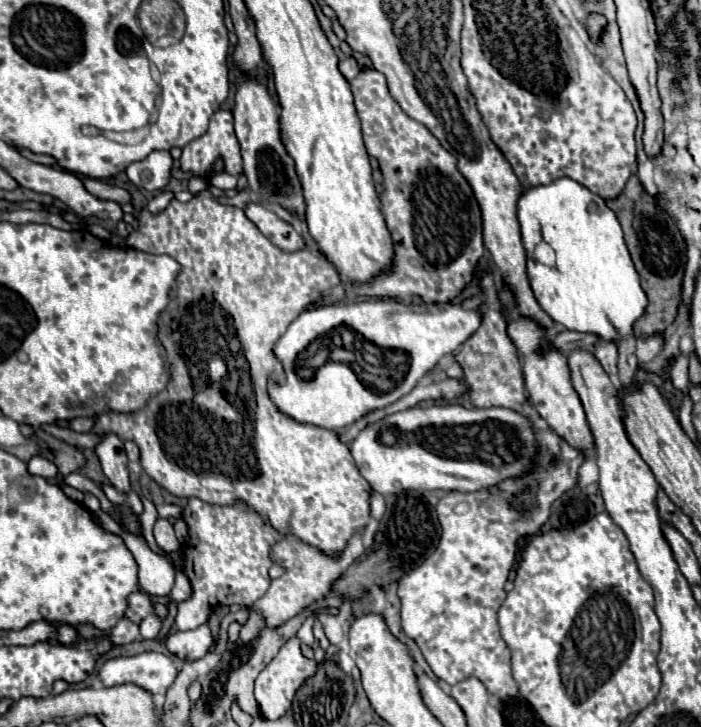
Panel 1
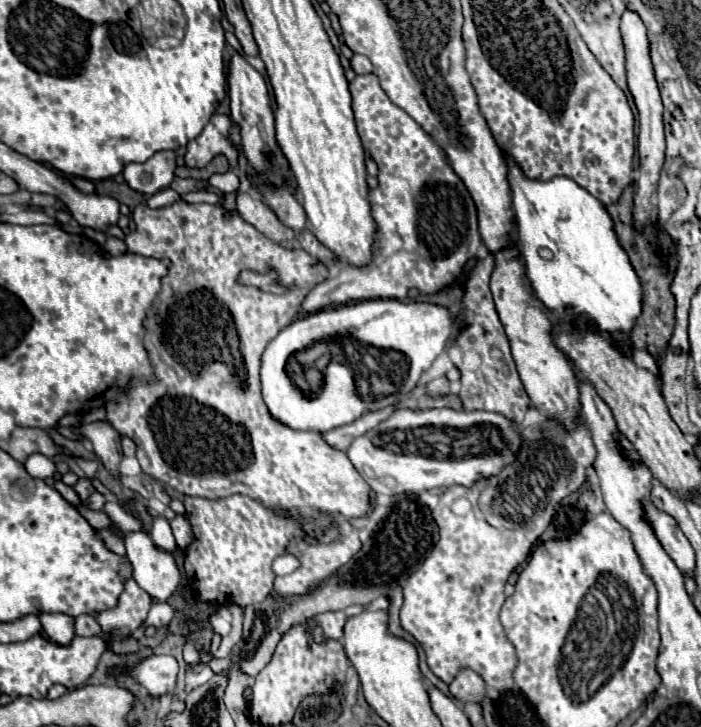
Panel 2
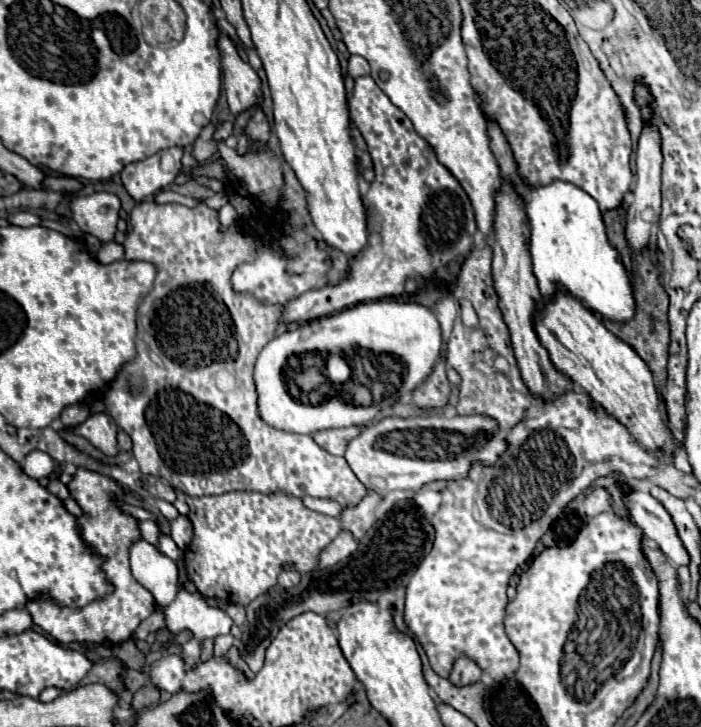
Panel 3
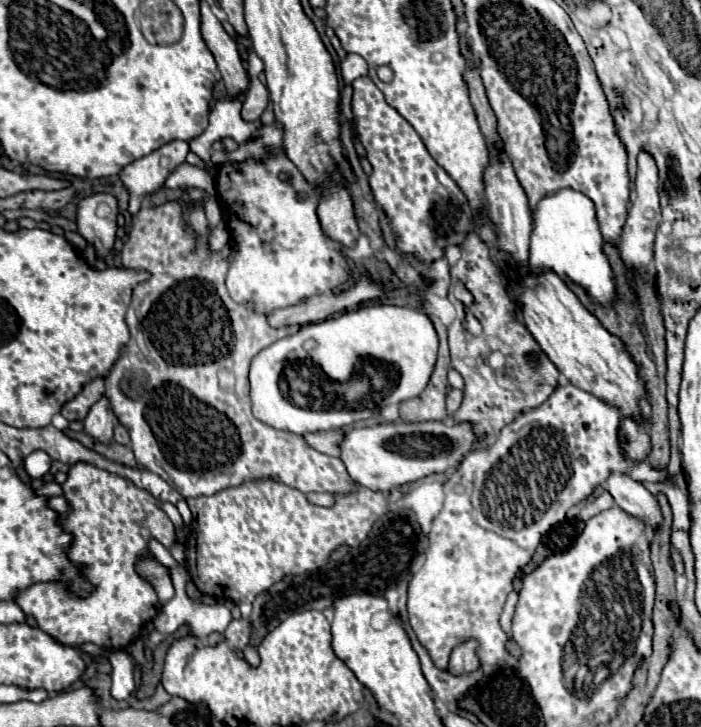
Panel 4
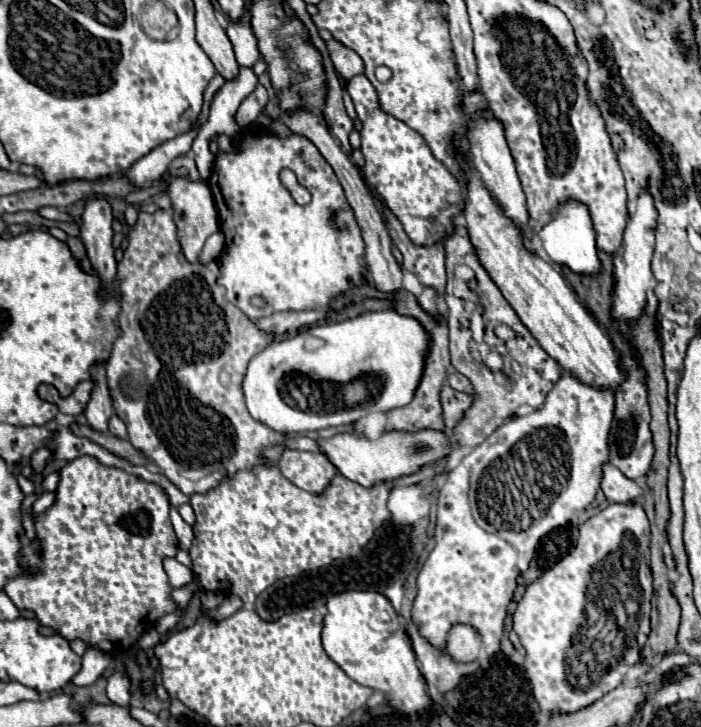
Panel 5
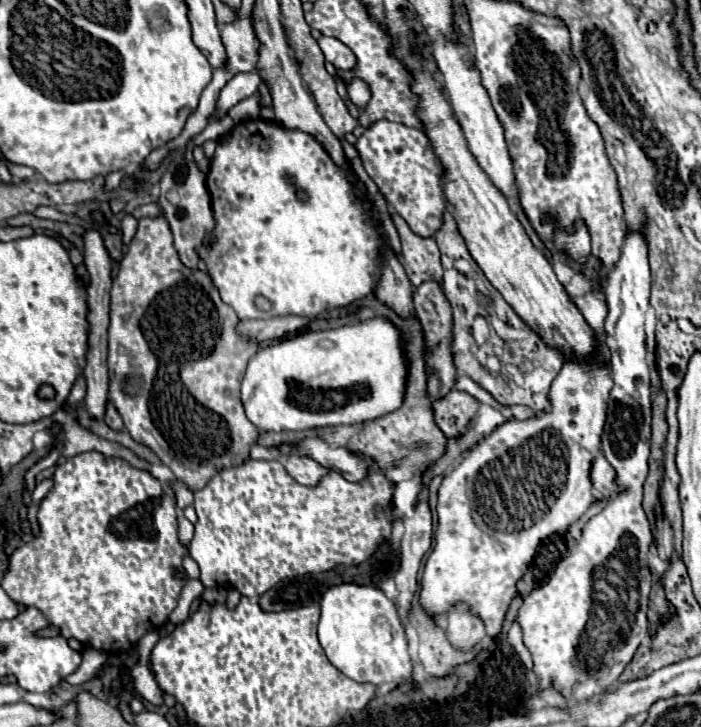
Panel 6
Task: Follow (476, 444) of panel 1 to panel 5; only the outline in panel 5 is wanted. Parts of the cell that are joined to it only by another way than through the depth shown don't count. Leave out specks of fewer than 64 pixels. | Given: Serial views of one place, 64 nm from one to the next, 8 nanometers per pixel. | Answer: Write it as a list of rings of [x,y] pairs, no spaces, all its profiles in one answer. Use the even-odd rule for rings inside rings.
[[[342,432],[332,438],[320,438],[316,440],[320,454],[324,454],[342,476],[346,476],[352,482],[358,482],[360,486],[372,486],[374,482],[390,482],[398,476],[406,476],[416,472],[420,466],[430,464],[446,454],[452,452],[452,440],[450,432],[386,432],[376,440],[368,440],[364,436],[356,436],[352,432]]]

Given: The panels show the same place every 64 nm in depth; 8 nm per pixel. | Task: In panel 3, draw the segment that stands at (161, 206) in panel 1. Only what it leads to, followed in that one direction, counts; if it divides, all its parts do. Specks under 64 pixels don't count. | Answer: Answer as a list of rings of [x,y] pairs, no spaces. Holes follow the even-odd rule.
[[[168,190],[168,191],[162,191],[159,194],[157,194],[155,197],[155,202],[158,202],[160,204],[179,203],[188,206],[190,199],[176,192]]]

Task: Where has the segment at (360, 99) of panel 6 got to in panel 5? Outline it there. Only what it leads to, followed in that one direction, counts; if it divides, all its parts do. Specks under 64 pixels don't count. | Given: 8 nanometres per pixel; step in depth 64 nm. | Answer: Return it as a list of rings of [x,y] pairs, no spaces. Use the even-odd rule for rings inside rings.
[[[364,74],[350,78],[346,90],[362,120],[360,150],[366,158],[366,178],[382,194],[386,206],[398,216],[414,244],[428,246],[440,242],[452,230],[452,216],[464,208],[460,184],[450,170],[434,158],[430,146],[416,130],[380,110],[376,90]]]

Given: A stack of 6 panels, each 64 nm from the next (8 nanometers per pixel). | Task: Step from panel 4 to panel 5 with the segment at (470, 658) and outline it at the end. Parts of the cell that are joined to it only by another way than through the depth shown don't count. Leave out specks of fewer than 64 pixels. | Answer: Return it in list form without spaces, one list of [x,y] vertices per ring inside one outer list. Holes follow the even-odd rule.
[[[460,622],[450,628],[446,650],[450,652],[452,658],[456,658],[460,662],[470,662],[470,660],[478,658],[480,646],[482,646],[482,636],[476,628],[472,628],[468,624],[460,624]]]

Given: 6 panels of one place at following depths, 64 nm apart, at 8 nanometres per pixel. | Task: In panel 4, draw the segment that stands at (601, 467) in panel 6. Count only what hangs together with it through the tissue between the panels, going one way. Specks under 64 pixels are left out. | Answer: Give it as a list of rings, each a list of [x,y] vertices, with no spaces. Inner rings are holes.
[[[612,472],[610,478],[606,480],[606,490],[612,494],[616,504],[624,512],[644,520],[648,528],[654,530],[662,522],[662,514],[656,498],[640,482],[632,480],[628,474]]]

